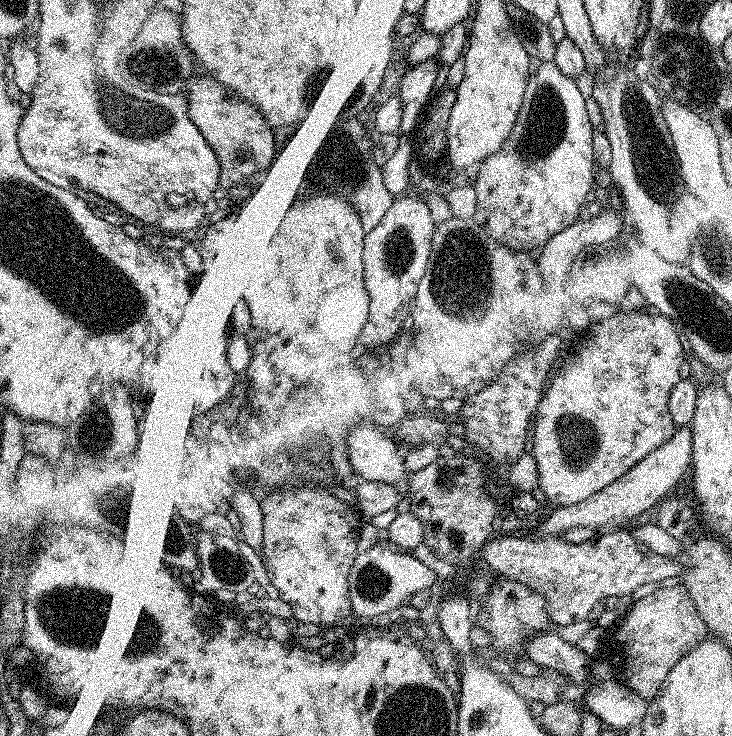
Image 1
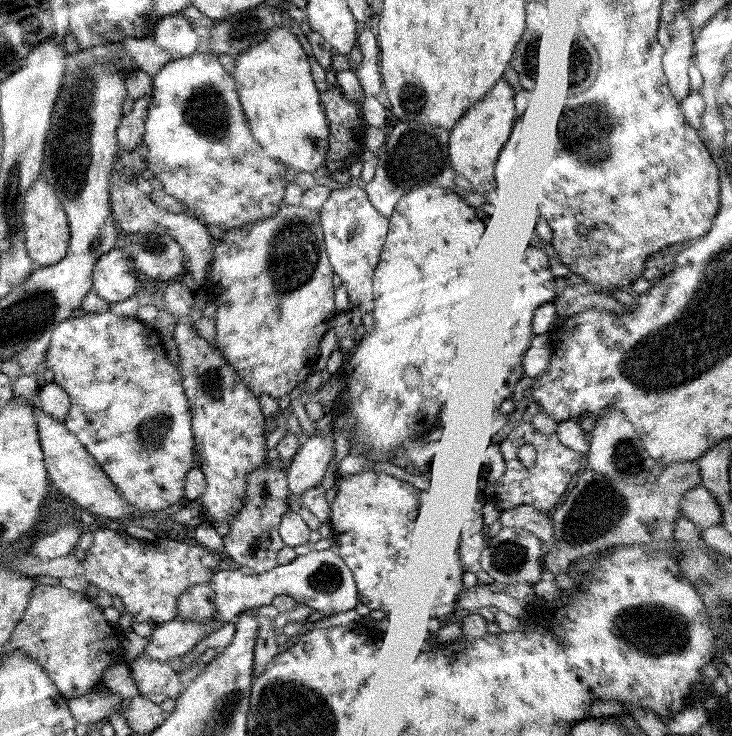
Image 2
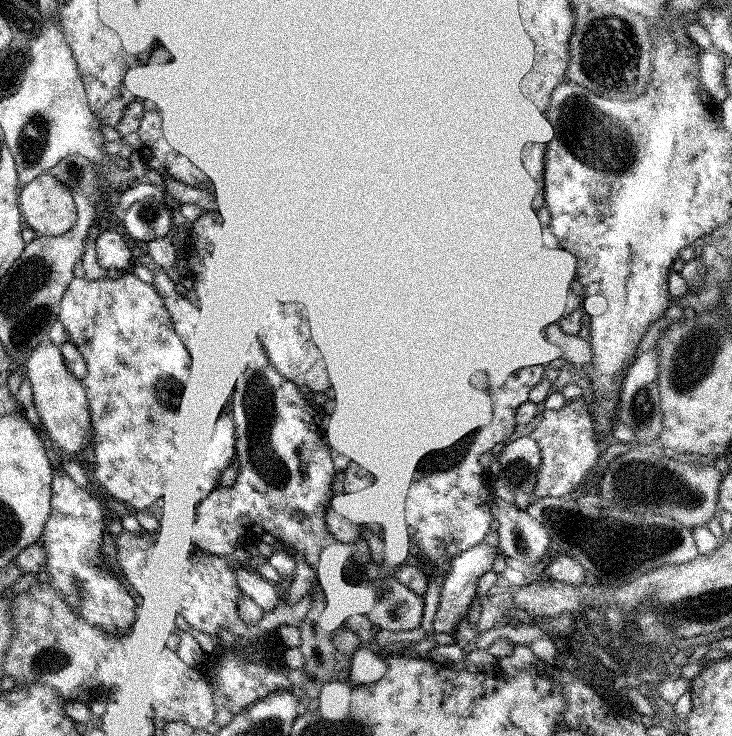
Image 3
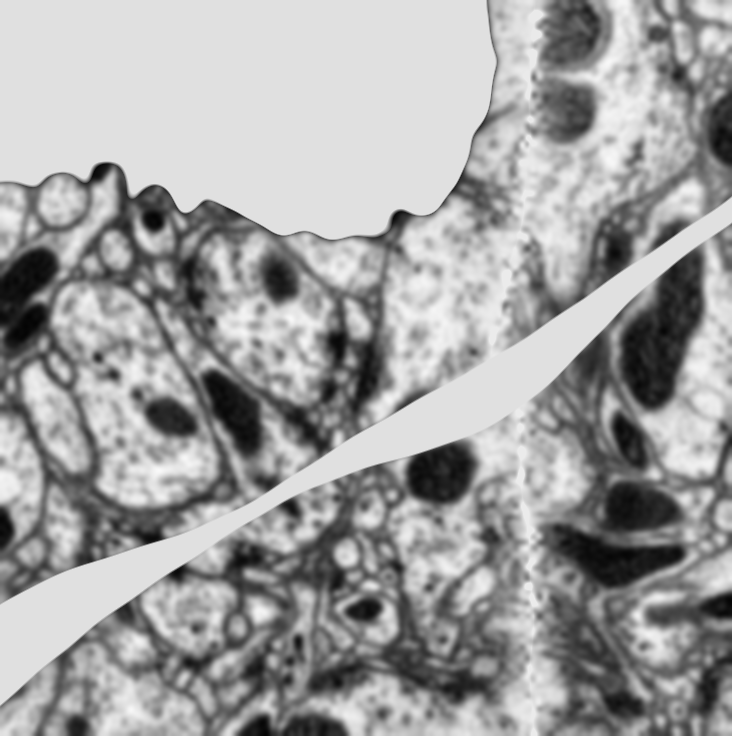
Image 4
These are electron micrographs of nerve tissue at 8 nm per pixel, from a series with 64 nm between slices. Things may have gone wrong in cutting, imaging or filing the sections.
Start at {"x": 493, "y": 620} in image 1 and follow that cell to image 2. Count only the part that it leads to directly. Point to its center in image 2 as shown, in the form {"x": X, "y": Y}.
{"x": 197, "y": 606}

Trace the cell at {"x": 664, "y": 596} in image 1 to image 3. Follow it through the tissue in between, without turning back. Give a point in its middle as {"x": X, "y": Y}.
{"x": 54, "y": 646}

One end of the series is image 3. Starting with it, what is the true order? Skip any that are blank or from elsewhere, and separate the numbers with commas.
3, 4, 2, 1

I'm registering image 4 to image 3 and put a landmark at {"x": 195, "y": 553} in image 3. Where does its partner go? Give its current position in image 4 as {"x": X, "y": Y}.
{"x": 190, "y": 577}

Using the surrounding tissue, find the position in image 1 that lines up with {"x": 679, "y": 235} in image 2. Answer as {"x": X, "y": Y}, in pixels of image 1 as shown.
{"x": 72, "y": 186}

